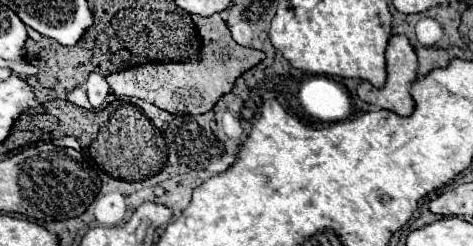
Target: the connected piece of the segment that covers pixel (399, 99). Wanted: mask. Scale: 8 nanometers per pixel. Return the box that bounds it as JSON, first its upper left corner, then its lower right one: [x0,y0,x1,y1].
[357,35,417,117]

